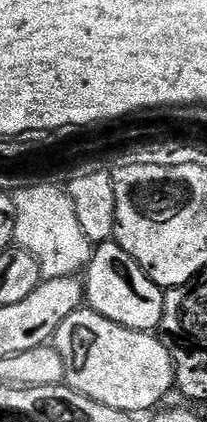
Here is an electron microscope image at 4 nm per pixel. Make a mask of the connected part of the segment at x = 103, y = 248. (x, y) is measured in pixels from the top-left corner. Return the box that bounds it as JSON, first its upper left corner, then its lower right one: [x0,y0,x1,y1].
[83,242,165,333]

